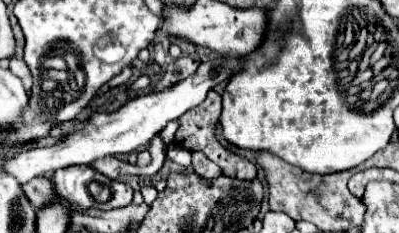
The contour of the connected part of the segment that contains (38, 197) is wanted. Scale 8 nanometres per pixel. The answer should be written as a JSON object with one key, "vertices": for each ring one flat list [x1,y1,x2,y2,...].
{"vertices":[[45,177,31,179,29,183,21,185,21,189,23,189,23,193,27,195,27,199,33,203,33,207,35,207,35,209,45,207,45,205,47,205,47,203,51,203,51,201,53,201,53,197,55,197,53,185,51,185,51,181,49,181,49,179,45,179]]}

